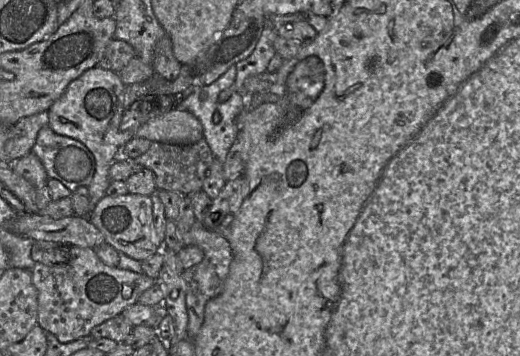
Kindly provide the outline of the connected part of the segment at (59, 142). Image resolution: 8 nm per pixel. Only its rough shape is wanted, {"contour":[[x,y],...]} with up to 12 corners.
{"contour":[[38,132],[31,152],[72,193],[93,180],[92,152],[78,140]]}

